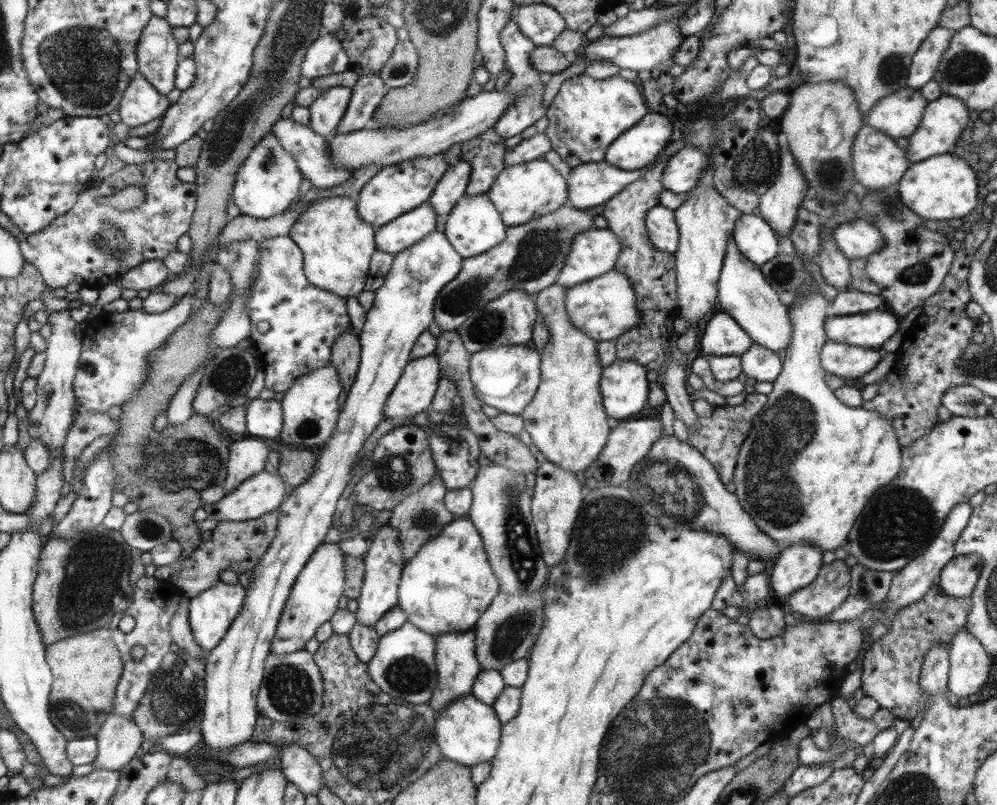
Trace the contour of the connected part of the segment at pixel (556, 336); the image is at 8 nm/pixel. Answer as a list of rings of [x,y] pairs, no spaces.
[[[552,284],[550,287],[544,289],[542,292],[536,296],[536,304],[539,305],[539,311],[543,321],[546,323],[548,332],[550,333],[551,339],[548,341],[546,346],[543,346],[542,356],[542,383],[540,384],[538,394],[535,399],[531,401],[528,408],[520,416],[524,420],[525,432],[533,440],[534,446],[542,453],[544,460],[572,473],[578,473],[580,471],[586,471],[596,460],[599,459],[600,454],[607,447],[606,440],[608,440],[608,434],[610,433],[610,428],[608,428],[608,422],[606,422],[606,412],[604,412],[603,406],[603,394],[600,393],[600,379],[603,378],[603,367],[599,364],[599,353],[598,353],[598,341],[594,340],[590,336],[586,336],[583,332],[571,323],[570,316],[567,315],[566,309],[566,288],[563,286],[558,286],[557,284]]]

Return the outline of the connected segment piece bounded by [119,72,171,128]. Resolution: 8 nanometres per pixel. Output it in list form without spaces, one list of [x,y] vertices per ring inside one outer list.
[[[137,72],[125,92],[119,112],[123,122],[134,128],[163,116],[170,106],[171,101],[147,77]]]

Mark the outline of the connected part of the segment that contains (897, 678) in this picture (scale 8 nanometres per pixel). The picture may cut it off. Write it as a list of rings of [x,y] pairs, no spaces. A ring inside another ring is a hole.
[[[939,582],[930,587],[922,600],[902,607],[892,619],[888,633],[873,642],[864,654],[861,688],[865,696],[876,700],[882,710],[888,710],[896,719],[916,718],[925,656],[937,644],[946,644],[949,650],[953,636],[966,627],[968,615],[964,603],[944,593]]]

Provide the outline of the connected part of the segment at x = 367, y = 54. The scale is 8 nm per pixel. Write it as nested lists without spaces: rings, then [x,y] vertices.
[[[370,15],[356,19],[341,43],[350,58],[348,69],[360,77],[380,72],[399,42],[396,30],[382,17]]]

